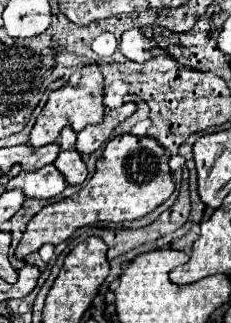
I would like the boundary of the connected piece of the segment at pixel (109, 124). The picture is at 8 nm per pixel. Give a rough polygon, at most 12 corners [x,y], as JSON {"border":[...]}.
{"border":[[134,102],[110,110],[100,124],[78,132],[76,150],[92,154],[136,112]]}

